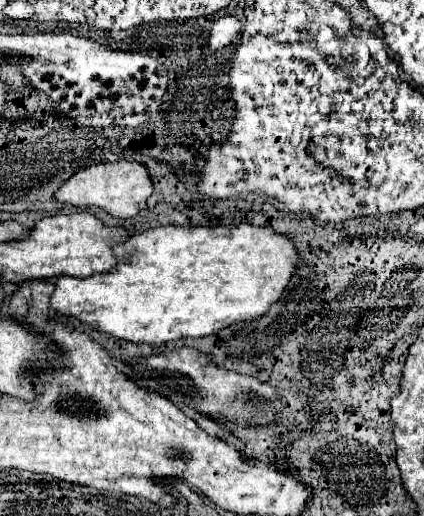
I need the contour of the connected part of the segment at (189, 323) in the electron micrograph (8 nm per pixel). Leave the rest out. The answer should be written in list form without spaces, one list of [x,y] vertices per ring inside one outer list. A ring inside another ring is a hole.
[[[241,223],[237,227],[175,227],[175,225],[167,225],[167,227],[157,227],[157,229],[149,229],[143,233],[135,233],[131,235],[125,243],[115,245],[113,253],[117,257],[117,265],[107,271],[107,273],[97,273],[91,277],[59,277],[55,283],[55,291],[51,295],[49,301],[49,309],[55,315],[67,315],[67,317],[75,317],[79,319],[83,325],[93,327],[95,331],[107,333],[115,339],[125,339],[131,343],[149,343],[149,345],[159,345],[159,343],[167,343],[167,341],[175,341],[175,339],[185,339],[185,337],[207,337],[211,333],[217,333],[219,329],[225,329],[237,321],[251,321],[259,315],[263,315],[283,293],[283,289],[287,287],[289,279],[291,279],[291,271],[297,265],[297,251],[293,249],[293,243],[289,243],[287,237],[273,233],[273,229],[267,227],[255,227],[255,225],[247,225]]]

